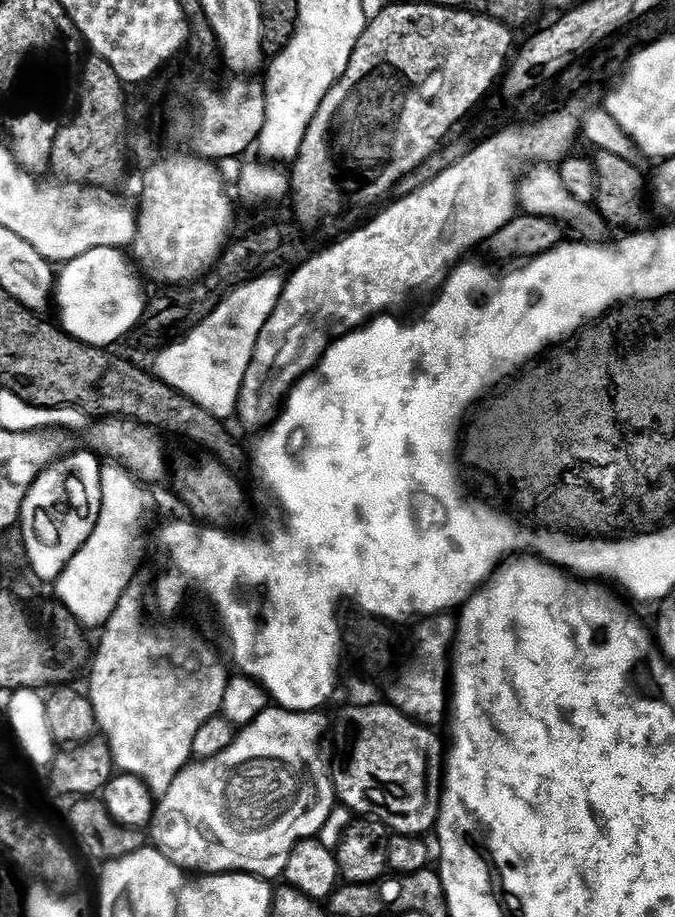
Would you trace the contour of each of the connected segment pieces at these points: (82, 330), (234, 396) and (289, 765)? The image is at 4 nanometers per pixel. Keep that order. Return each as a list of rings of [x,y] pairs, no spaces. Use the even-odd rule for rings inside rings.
[[[99,248],[67,261],[61,272],[59,269],[54,284],[54,304],[60,307],[58,324],[75,340],[108,350],[111,344],[119,345],[144,319],[146,300],[144,304],[141,277],[133,261],[124,255],[118,248]]]
[[[257,275],[251,280],[245,280],[244,283],[236,285],[225,296],[222,303],[198,327],[192,329],[186,340],[192,356],[184,356],[188,352],[187,346],[184,345],[184,342],[176,342],[155,357],[157,360],[154,372],[162,382],[166,382],[171,388],[178,390],[198,406],[202,406],[202,410],[206,410],[211,416],[216,416],[225,422],[231,421],[235,415],[235,402],[239,399],[241,382],[252,361],[252,350],[256,345],[256,339],[262,326],[270,318],[274,306],[279,302],[285,286],[283,279],[279,280],[276,276],[264,275]]]
[[[270,706],[254,722],[243,725],[235,733],[235,740],[217,756],[197,759],[189,762],[174,778],[173,784],[159,797],[156,813],[152,815],[150,825],[150,844],[156,851],[161,852],[172,864],[187,870],[192,874],[219,874],[221,872],[244,872],[247,876],[259,876],[261,880],[269,882],[279,881],[284,875],[284,867],[288,861],[288,854],[299,840],[310,840],[317,835],[316,831],[324,824],[328,816],[328,808],[324,805],[324,796],[331,797],[334,789],[326,764],[320,761],[320,738],[322,736],[322,720],[319,711],[290,712],[286,708]]]

